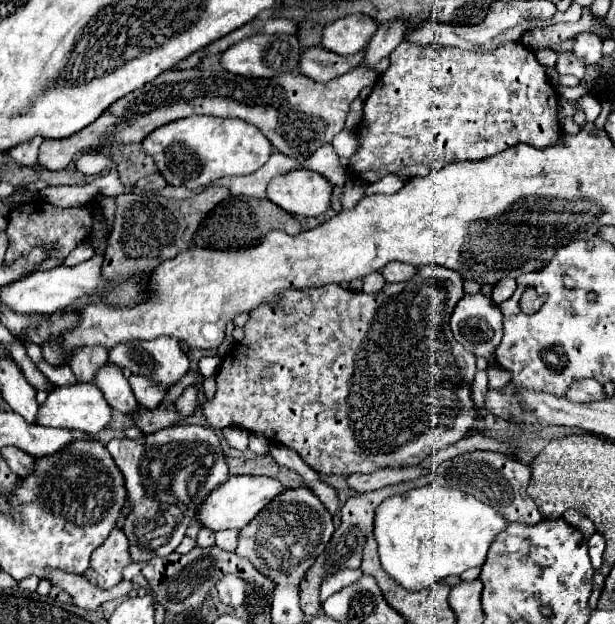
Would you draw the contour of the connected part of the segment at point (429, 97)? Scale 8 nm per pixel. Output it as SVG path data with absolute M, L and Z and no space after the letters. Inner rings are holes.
M400 42L396 46L396 50L390 54L390 68L378 78L374 90L370 92L370 96L364 102L364 116L362 116L362 124L358 124L356 128L356 140L358 140L358 148L356 152L350 156L350 174L358 180L364 180L368 184L378 182L380 178L388 176L388 174L396 174L400 180L410 182L416 176L426 176L430 172L436 172L440 168L444 168L450 162L464 162L464 160L484 160L490 158L506 148L512 148L520 142L532 144L536 148L544 148L544 146L552 146L556 144L556 140L560 138L562 130L558 124L558 94L546 74L546 68L542 64L538 64L534 52L530 52L522 42L504 42L500 44L496 50L492 52L482 52L482 50L460 50L460 48L418 48L416 44L406 44Z

